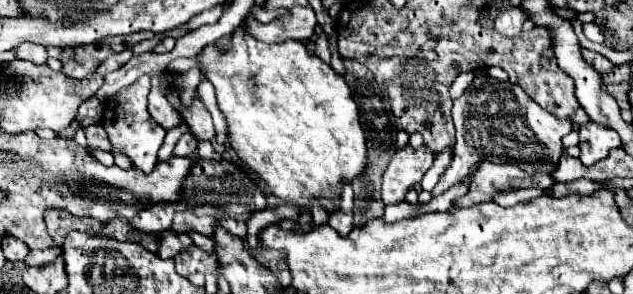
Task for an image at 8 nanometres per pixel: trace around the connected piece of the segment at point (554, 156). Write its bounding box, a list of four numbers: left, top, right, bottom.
[432,74,572,196]

